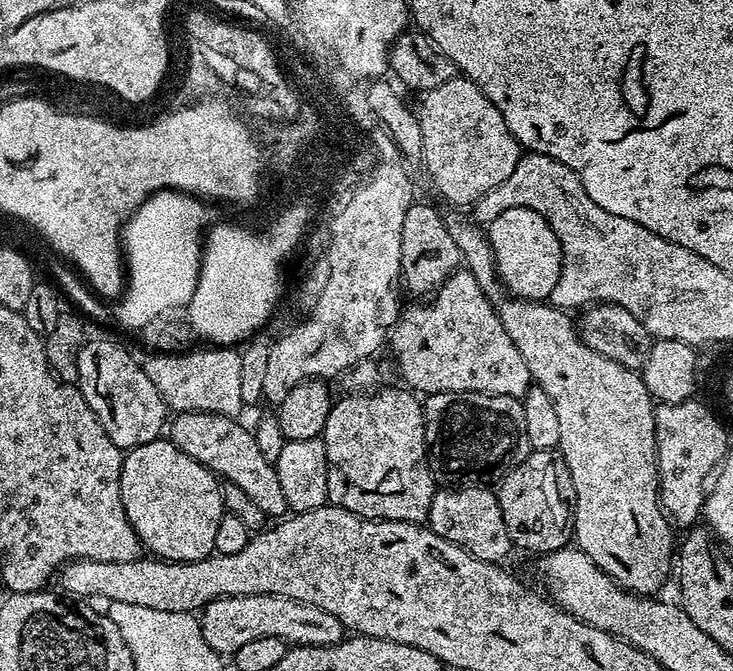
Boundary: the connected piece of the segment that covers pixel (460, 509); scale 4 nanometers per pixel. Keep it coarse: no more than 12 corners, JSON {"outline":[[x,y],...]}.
{"outline":[[437,491],[427,527],[474,558],[514,552],[500,497]]}

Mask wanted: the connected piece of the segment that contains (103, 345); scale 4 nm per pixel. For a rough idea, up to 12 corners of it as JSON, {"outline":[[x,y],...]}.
{"outline":[[110,340],[79,350],[80,392],[129,452],[161,437],[167,404]]}

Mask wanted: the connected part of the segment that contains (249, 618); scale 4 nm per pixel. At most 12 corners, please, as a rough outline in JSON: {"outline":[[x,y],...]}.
{"outline":[[223,596],[198,619],[206,646],[254,638],[329,648],[334,614],[285,596]]}

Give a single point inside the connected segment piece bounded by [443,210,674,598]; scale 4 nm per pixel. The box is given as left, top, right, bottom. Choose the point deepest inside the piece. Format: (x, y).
(608, 420)

